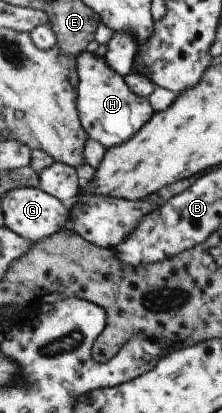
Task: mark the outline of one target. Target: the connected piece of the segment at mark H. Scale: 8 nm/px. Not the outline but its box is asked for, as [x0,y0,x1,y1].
[75,51,155,148]

